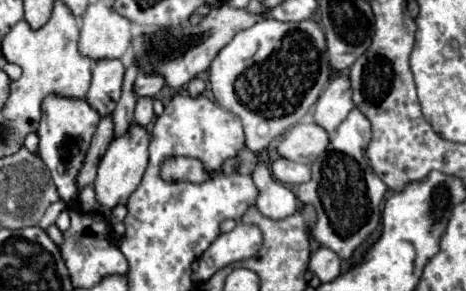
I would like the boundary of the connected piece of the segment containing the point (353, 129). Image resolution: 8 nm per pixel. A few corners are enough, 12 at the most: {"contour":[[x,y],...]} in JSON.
{"contour":[[353,108],[297,198],[339,258],[377,228],[387,186]]}

